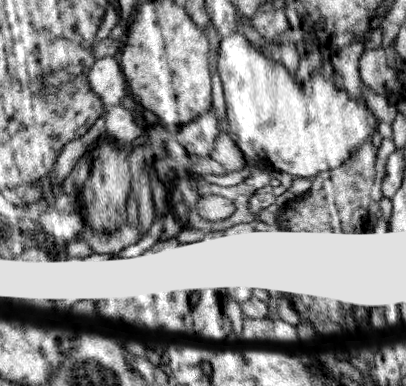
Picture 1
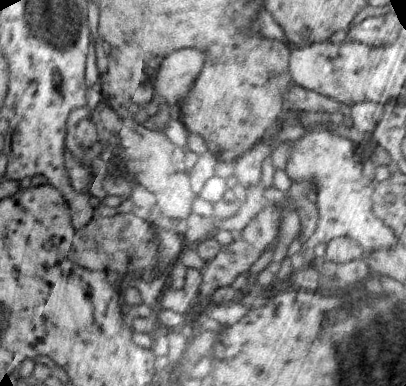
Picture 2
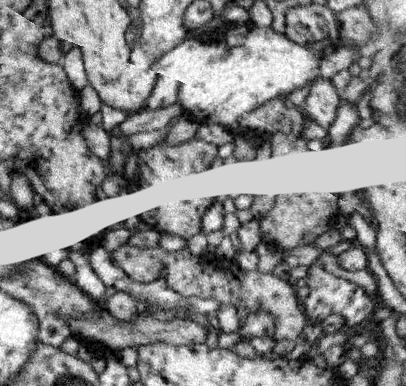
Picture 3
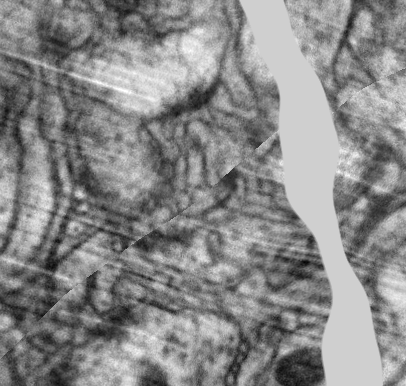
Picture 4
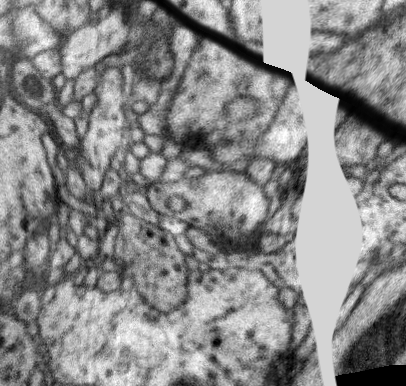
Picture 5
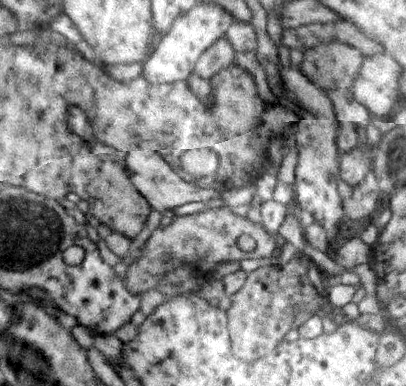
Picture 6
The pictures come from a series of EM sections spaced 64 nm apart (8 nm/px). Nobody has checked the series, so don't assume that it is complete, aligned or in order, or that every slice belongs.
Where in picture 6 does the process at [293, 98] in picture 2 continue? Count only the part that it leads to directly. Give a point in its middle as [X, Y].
[221, 54]

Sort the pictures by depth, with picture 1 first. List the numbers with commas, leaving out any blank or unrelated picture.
1, 4, 3, 2, 5, 6

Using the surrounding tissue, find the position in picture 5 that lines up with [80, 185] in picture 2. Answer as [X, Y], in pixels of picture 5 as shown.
[250, 250]

